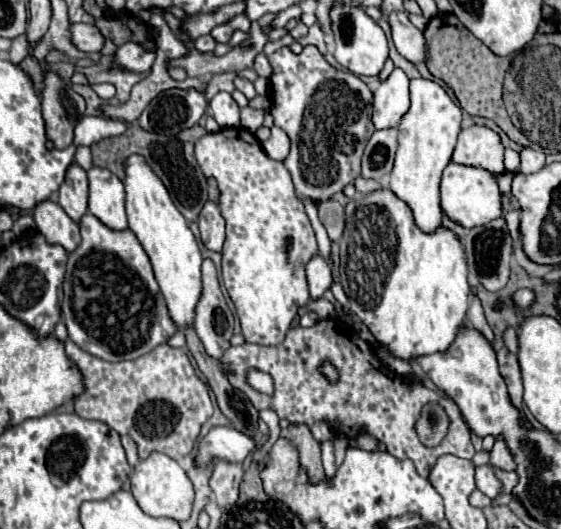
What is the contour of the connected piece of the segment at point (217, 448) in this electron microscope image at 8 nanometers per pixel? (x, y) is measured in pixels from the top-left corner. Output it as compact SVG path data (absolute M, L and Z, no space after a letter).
M216 426L200 440L196 464L204 466L210 458L220 458L228 462L244 462L244 458L256 448L256 440L248 434L236 430L234 426Z

